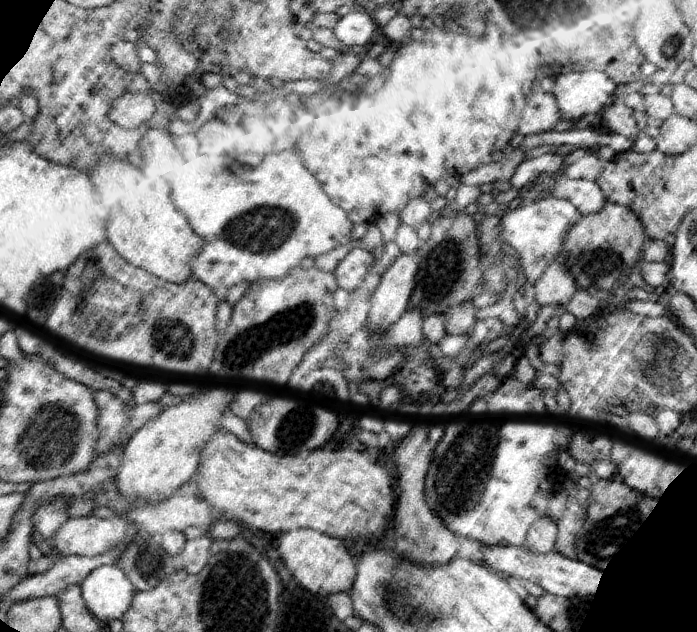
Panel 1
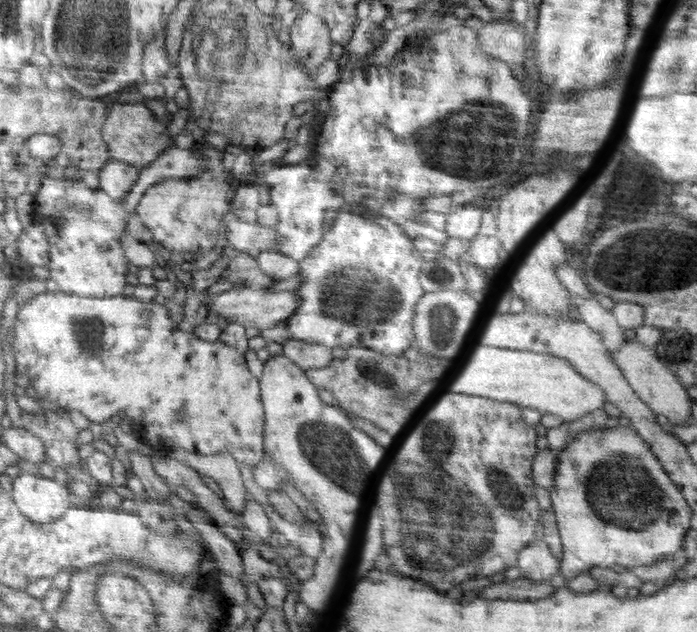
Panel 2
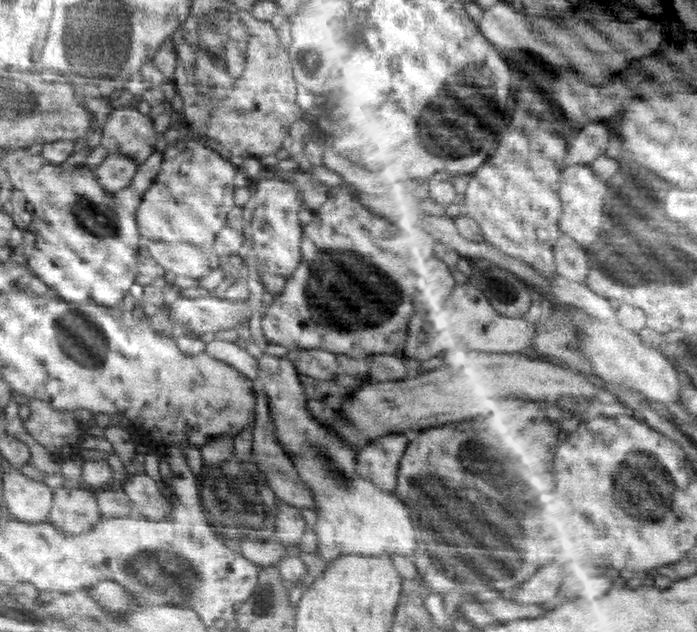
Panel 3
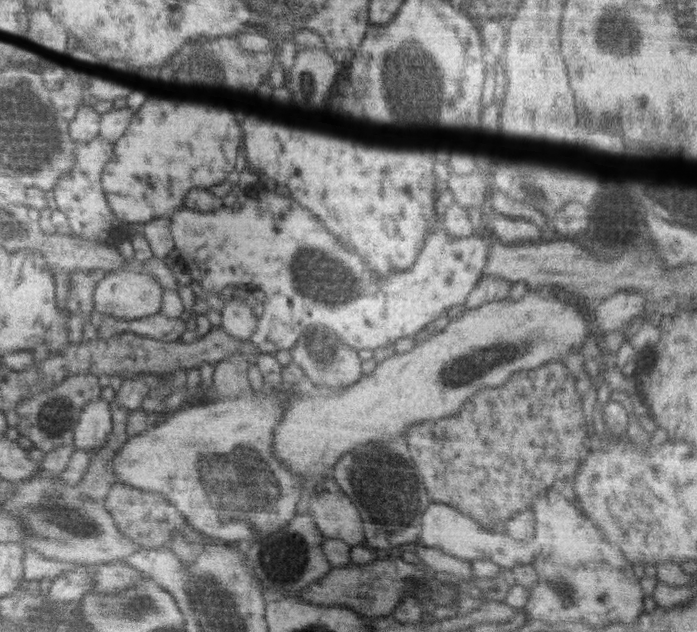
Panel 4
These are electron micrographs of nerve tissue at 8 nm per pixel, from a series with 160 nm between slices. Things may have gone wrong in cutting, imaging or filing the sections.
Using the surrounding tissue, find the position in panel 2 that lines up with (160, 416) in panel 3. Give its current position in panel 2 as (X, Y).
(164, 410)

